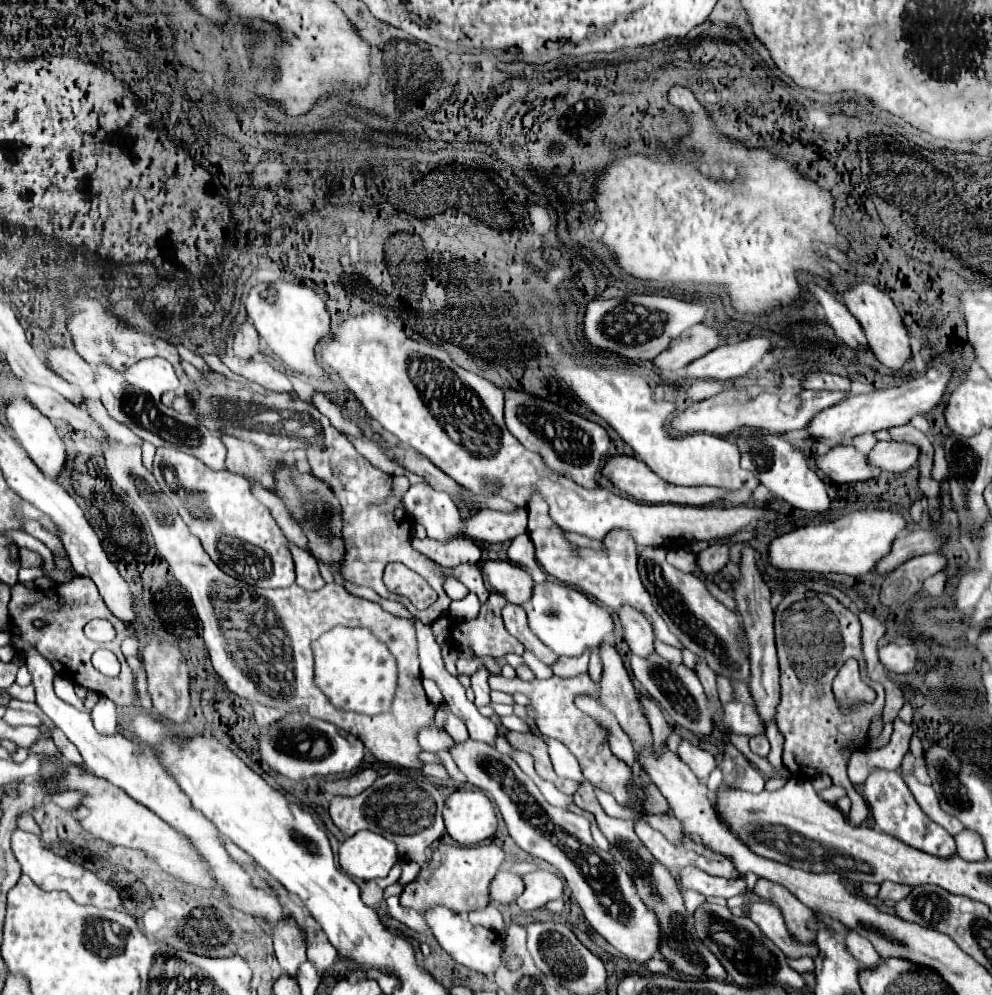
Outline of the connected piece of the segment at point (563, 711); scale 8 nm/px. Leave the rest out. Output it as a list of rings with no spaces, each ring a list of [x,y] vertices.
[[[489,673],[489,687],[493,691],[503,691],[503,693],[523,693],[529,697],[529,705],[537,711],[537,729],[543,737],[551,737],[551,739],[557,739],[561,741],[579,761],[581,765],[581,771],[583,775],[595,783],[597,787],[609,791],[623,807],[627,807],[627,801],[629,801],[629,793],[625,791],[625,785],[627,781],[633,777],[633,773],[629,771],[629,767],[619,761],[609,745],[607,745],[607,735],[605,731],[585,713],[581,713],[573,699],[575,695],[581,695],[581,693],[589,693],[589,695],[599,695],[599,687],[587,677],[587,675],[579,675],[575,679],[561,679],[561,677],[551,677],[547,681],[541,681],[541,679],[535,679],[531,683],[525,683],[521,679],[505,679],[503,675],[493,675]]]

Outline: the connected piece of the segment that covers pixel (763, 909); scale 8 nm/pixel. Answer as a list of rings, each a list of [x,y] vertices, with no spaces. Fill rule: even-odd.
[[[745,903],[745,913],[749,919],[753,919],[759,929],[791,959],[797,957],[817,957],[817,943],[813,945],[797,945],[793,937],[789,937],[789,929],[785,929],[785,919],[781,917],[781,911],[767,903]]]

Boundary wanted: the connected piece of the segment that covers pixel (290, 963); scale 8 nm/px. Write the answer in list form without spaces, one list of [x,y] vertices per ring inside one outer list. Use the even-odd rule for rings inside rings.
[[[289,917],[287,921],[281,921],[279,925],[273,925],[269,929],[269,935],[273,939],[275,955],[279,959],[279,965],[283,969],[283,973],[289,975],[289,977],[297,977],[299,965],[303,961],[307,961],[303,931]]]

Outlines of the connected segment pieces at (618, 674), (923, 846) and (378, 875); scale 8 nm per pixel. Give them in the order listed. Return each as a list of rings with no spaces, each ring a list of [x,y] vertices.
[[[603,643],[599,655],[603,659],[603,679],[601,679],[601,697],[599,697],[599,701],[617,717],[621,729],[629,735],[635,749],[651,749],[651,729],[649,729],[649,723],[645,721],[645,717],[641,713],[639,695],[633,689],[631,677],[629,677],[625,665],[623,665],[619,653],[609,643]]]
[[[873,771],[863,785],[863,797],[867,799],[871,813],[873,813],[873,819],[881,831],[895,835],[903,843],[907,843],[915,849],[921,849],[925,853],[937,855],[937,857],[951,857],[957,853],[955,839],[941,825],[931,821],[921,811],[913,793],[909,791],[905,781],[895,771]]]
[[[361,831],[345,839],[339,847],[339,865],[349,877],[371,881],[387,877],[389,869],[397,861],[397,847],[393,841]]]

